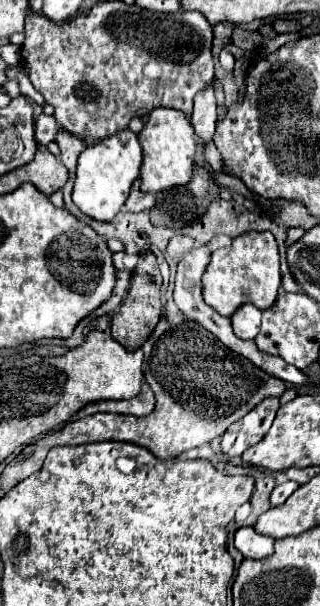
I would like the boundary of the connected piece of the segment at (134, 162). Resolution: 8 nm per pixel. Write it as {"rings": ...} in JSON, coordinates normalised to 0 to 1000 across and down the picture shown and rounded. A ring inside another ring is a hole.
{"rings":[[[378,215],[328,231],[278,238],[247,254],[247,267],[241,267],[241,290],[228,307],[234,340],[259,353],[297,363],[322,363],[322,366],[353,363],[359,353],[391,337],[416,297],[434,290],[441,264],[447,264],[447,251],[441,251],[434,224],[409,215]]]}

